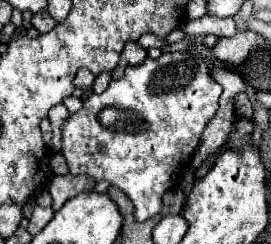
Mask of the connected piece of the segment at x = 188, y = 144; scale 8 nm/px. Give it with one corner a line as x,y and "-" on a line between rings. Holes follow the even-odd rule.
164,51
160,59
146,57
144,63
126,67
122,79
110,81
108,89
102,95
92,93
84,101
84,107
78,113
70,115
70,119
64,123
62,153
68,161
70,173
88,175
96,181
106,179
110,185
124,191
136,207
138,221
146,221
158,215
162,207
162,195
178,181
178,175
184,163
190,163
190,157
200,141
200,135
206,123
218,111
220,93
222,93
222,87
210,75
206,61
202,57
194,57
190,51
174,51
174,53
-
106,107
116,107
124,113
116,121
116,125
106,127
98,121
100,111

